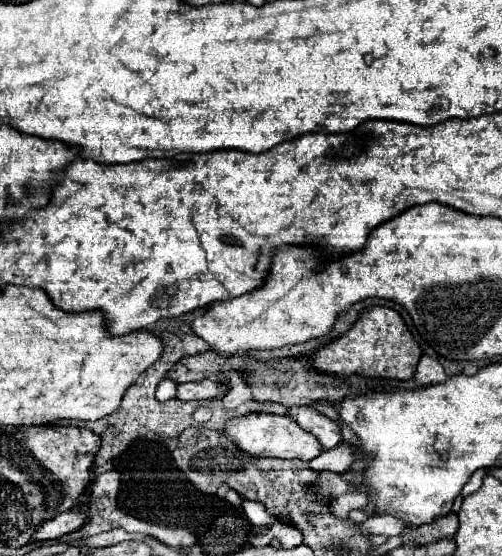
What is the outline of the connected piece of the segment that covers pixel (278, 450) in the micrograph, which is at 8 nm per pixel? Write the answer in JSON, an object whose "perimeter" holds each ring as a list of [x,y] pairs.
{"perimeter":[[[247,413],[241,417],[233,417],[225,423],[223,433],[247,455],[251,457],[279,457],[279,459],[303,459],[309,461],[311,457],[317,457],[323,447],[311,433],[299,429],[295,421],[287,415],[273,415],[273,413]]]}

